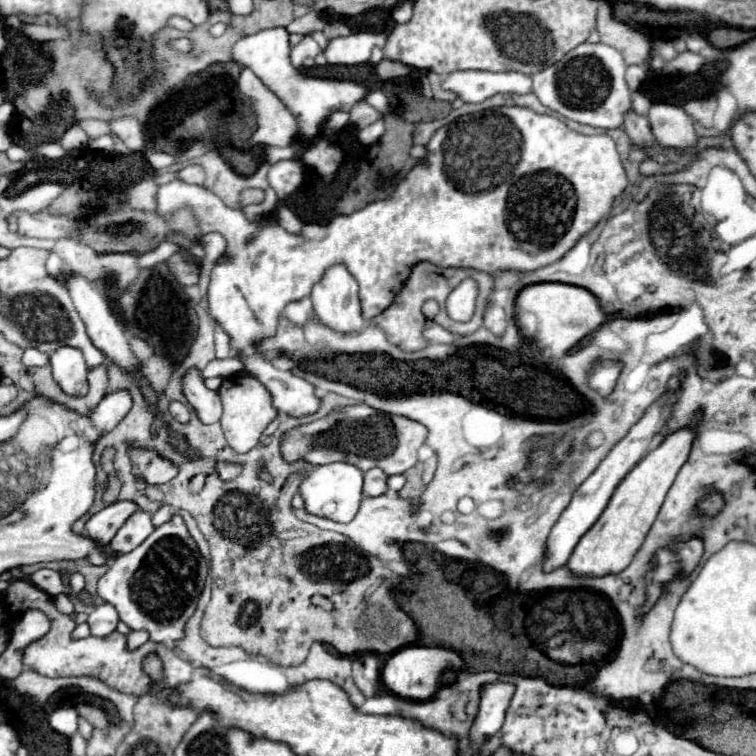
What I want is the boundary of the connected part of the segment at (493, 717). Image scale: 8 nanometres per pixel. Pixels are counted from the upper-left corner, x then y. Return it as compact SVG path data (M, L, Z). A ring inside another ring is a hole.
M493 683L481 689L479 715L471 729L471 739L475 747L479 747L485 741L485 737L491 737L501 729L513 689L515 687L509 683Z

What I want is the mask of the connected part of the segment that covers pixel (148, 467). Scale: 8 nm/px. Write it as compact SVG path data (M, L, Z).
M133 449L131 461L133 461L135 477L143 479L151 485L171 481L175 477L175 471L177 471L177 467L171 461L163 459L159 453L147 451L147 449Z

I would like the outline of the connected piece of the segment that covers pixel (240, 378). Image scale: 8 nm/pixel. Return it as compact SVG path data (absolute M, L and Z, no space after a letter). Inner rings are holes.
M231 375L223 381L219 395L223 399L223 433L231 449L237 453L247 453L253 447L257 447L261 433L265 427L277 417L277 411L271 403L271 395L267 395L267 389L255 379L255 377L245 377L245 375Z

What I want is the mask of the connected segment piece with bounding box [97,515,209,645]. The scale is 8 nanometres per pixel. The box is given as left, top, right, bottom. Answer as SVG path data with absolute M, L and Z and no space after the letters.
M173 515L157 527L135 551L117 557L97 583L97 595L111 603L119 619L131 629L145 629L149 639L173 645L185 637L185 623L195 613L207 579L207 563L191 539L181 515Z

